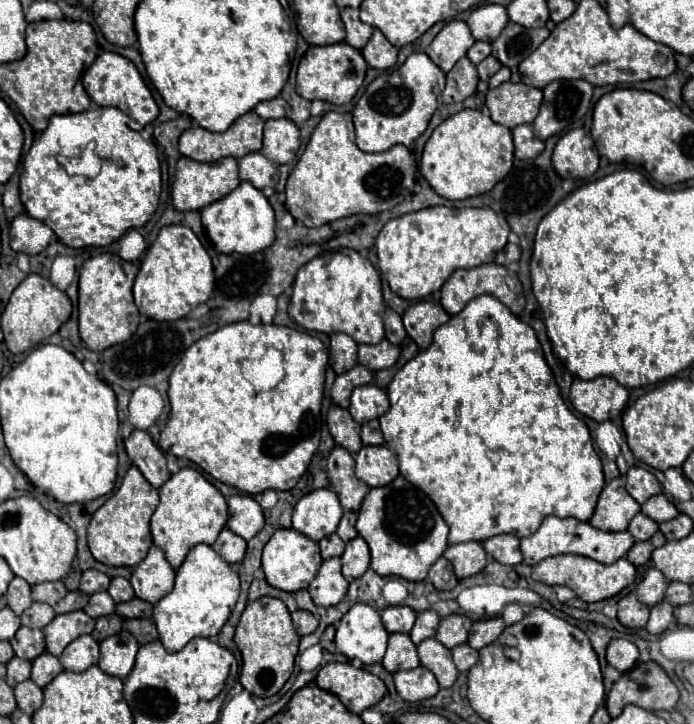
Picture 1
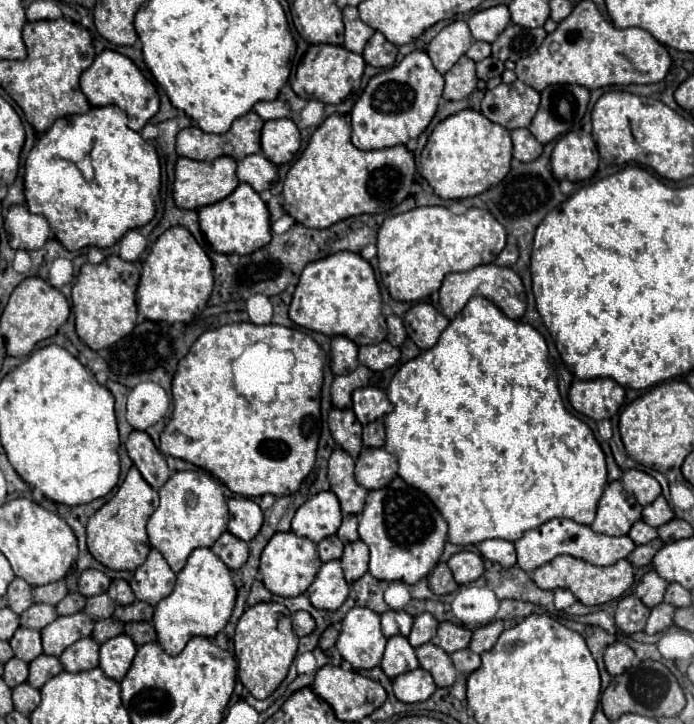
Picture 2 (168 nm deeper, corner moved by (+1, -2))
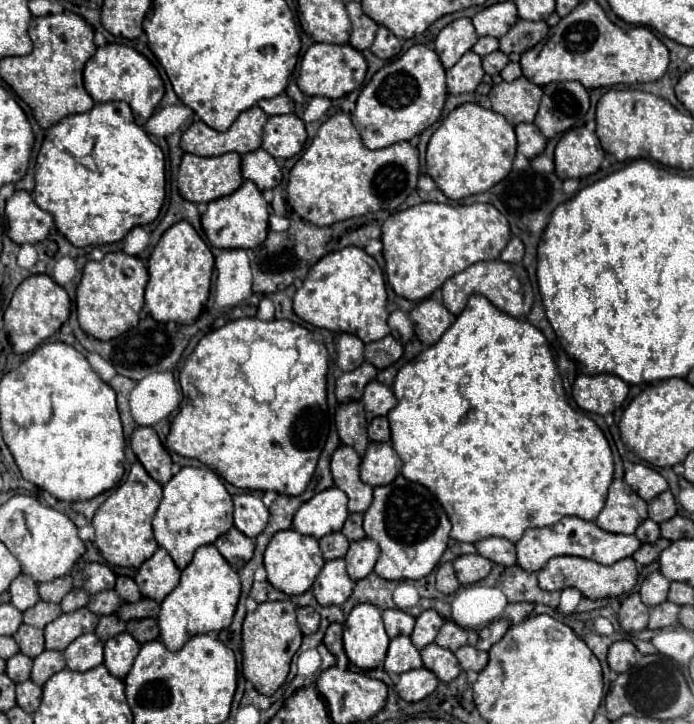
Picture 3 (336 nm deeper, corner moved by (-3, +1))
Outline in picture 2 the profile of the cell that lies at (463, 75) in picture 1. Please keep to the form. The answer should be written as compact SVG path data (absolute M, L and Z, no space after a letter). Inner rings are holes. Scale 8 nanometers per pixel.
M461 57L451 71L445 73L445 91L443 91L443 99L447 101L459 101L467 95L473 93L477 85L477 77L475 77L475 63L469 57Z

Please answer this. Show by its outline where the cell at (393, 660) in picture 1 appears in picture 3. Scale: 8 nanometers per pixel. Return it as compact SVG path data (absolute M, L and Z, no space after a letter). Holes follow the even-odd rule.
M397 636L391 640L387 658L385 658L385 672L403 674L403 672L409 672L409 670L421 668L421 666L423 666L423 662L421 662L419 650L411 644L409 636Z

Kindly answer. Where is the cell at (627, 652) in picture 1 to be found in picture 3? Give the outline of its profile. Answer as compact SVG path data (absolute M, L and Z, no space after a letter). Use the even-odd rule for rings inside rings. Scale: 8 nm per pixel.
M617 640L609 648L609 668L615 672L625 672L637 662L637 648L629 640Z

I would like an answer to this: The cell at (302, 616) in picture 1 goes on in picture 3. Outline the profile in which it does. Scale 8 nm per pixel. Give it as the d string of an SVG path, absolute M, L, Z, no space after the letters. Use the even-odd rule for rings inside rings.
M311 606L297 608L297 622L303 634L313 634L319 628L319 614Z

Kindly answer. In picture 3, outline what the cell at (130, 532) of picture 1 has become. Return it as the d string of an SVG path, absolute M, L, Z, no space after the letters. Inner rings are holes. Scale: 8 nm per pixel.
M135 462L127 480L99 506L91 522L95 528L95 546L109 564L139 568L145 560L153 556L159 546L153 538L151 518L157 512L161 499L161 484L155 482L139 462Z

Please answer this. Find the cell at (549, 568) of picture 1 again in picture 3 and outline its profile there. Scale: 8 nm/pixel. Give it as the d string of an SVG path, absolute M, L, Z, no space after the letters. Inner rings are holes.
M555 556L547 562L547 566L539 572L539 586L541 590L555 592L563 588L577 588L585 598L597 600L597 598L609 598L609 596L621 596L629 590L633 590L637 584L637 566L633 558L623 558L611 566L597 564L587 558L579 556Z

